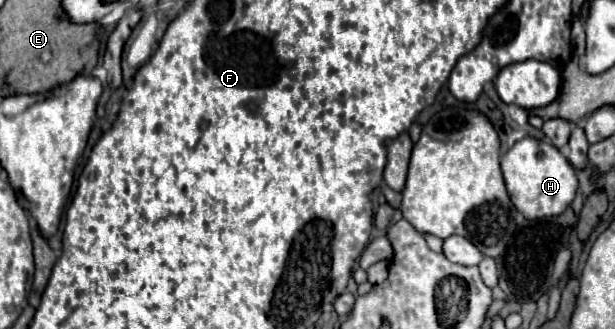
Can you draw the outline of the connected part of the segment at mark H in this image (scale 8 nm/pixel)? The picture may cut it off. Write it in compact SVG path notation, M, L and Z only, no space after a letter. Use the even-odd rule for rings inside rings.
M537 138L519 140L501 158L501 170L503 170L505 186L507 186L507 192L509 192L513 206L527 220L559 216L565 212L565 208L575 198L575 192L577 192L575 168L547 140L537 140Z

